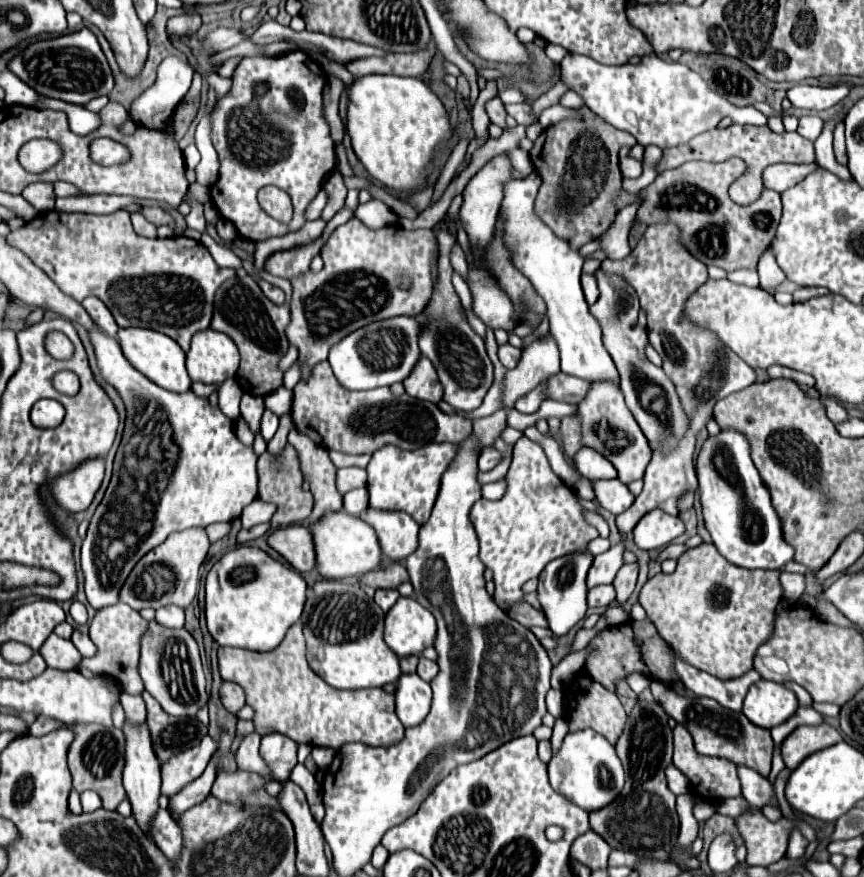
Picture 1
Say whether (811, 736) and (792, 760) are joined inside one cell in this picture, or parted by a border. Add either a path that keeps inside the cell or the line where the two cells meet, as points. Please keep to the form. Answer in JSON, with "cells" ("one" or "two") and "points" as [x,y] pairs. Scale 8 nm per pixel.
{"cells":"one","points":[[801,747]]}

